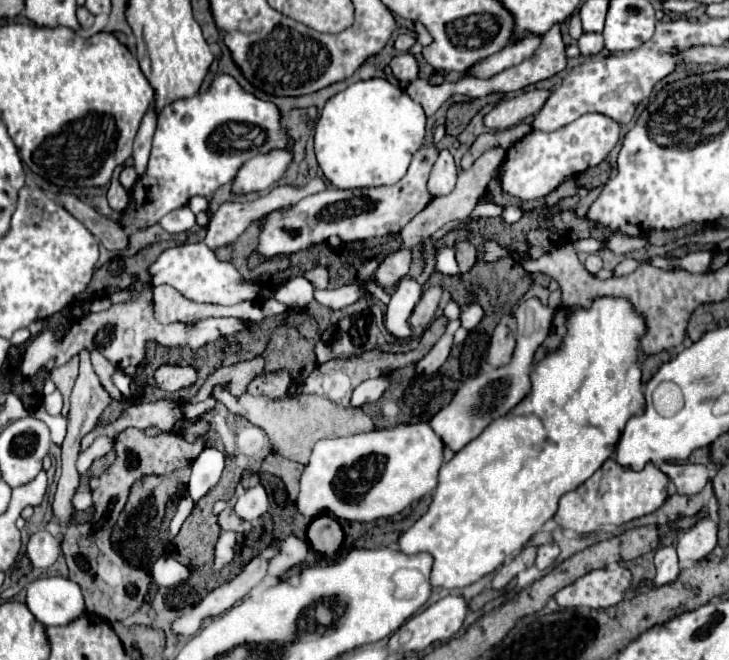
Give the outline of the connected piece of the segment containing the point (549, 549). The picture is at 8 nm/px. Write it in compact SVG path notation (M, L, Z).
M543 544L543 546L537 548L535 566L537 566L539 570L545 570L545 568L549 568L549 566L555 562L557 556L559 556L559 546L557 546L557 544Z

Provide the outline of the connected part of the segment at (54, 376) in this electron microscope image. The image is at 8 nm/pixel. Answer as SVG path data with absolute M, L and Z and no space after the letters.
M79 356L71 358L65 366L53 368L53 370L49 372L51 380L57 384L57 388L61 390L61 394L63 394L63 398L65 398L65 406L63 406L63 414L65 414L65 416L67 416L67 412L69 412L69 394L71 394L71 388L73 388L73 384L75 384L77 372L79 372Z

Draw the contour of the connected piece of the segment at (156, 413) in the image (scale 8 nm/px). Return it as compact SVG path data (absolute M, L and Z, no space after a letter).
M157 400L157 402L149 402L149 404L131 404L125 408L125 412L121 414L121 418L117 418L115 422L107 424L107 426L97 426L91 434L87 434L81 442L81 450L87 450L95 438L99 436L109 436L109 438L117 438L125 428L147 428L149 426L157 426L161 432L171 432L175 422L185 420L187 416L183 414L183 408L177 402L169 402L169 400Z

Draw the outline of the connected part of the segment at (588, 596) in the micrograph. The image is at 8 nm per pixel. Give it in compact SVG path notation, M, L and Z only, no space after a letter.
M607 566L601 570L593 570L573 582L571 586L565 586L555 594L555 600L563 608L575 608L575 606L585 606L585 608L607 608L625 598L625 590L631 586L631 572L623 566Z

